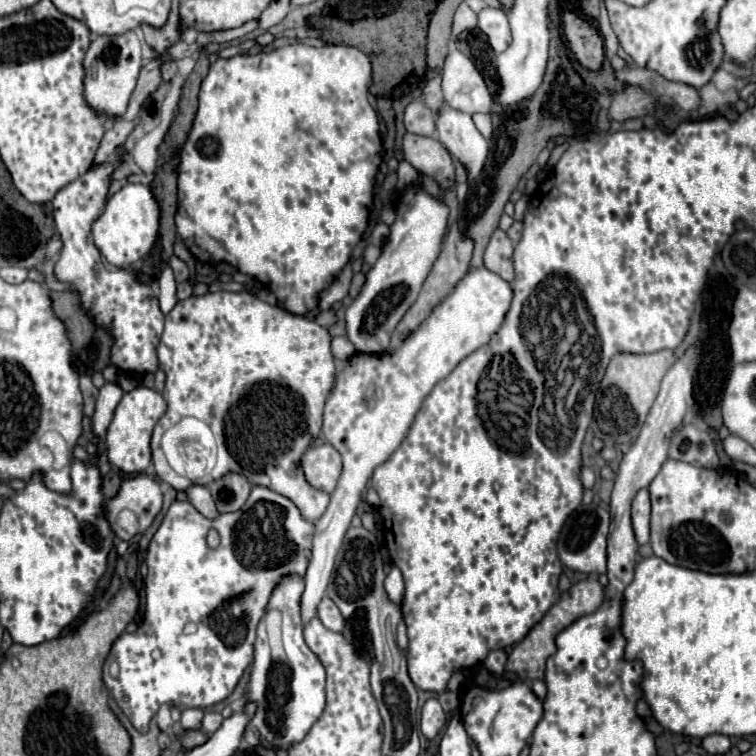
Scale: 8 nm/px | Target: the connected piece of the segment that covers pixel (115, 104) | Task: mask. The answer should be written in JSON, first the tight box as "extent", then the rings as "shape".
{"extent":[85,31,141,119],"shape":[[[127,31],[123,35],[107,37],[95,35],[91,39],[91,47],[85,55],[85,99],[87,103],[99,111],[107,113],[111,119],[125,113],[129,105],[129,97],[135,89],[139,71],[141,71],[141,43],[135,31]]]}

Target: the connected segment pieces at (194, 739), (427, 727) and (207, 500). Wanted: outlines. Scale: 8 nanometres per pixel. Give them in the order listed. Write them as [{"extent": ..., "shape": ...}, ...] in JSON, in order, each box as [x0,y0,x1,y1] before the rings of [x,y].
[{"extent":[181,731,205,749],"shape":[[[183,731],[181,733],[181,745],[187,749],[191,749],[203,741],[205,741],[205,735],[201,731]]]},{"extent":[421,699,447,739],"shape":[[[427,699],[425,705],[421,707],[421,733],[427,739],[435,739],[439,735],[439,731],[443,729],[447,721],[447,715],[443,711],[443,707],[439,705],[437,699]]]},{"extent":[185,485,219,517],"shape":[[[191,485],[185,493],[187,493],[189,501],[195,505],[195,509],[199,509],[199,513],[203,513],[205,517],[217,517],[219,515],[207,485]]]}]

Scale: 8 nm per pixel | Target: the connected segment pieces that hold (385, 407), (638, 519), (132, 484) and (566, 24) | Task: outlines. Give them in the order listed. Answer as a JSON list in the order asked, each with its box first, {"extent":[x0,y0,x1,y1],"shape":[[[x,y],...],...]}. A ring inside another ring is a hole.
[{"extent":[301,267,511,623],"shape":[[[485,267],[471,269],[455,285],[453,293],[433,309],[431,317],[427,317],[427,321],[423,321],[423,325],[419,325],[419,329],[407,337],[393,355],[353,355],[347,361],[347,367],[337,375],[335,387],[325,403],[321,433],[341,453],[343,473],[325,515],[315,525],[313,555],[305,571],[305,591],[301,595],[303,623],[309,623],[317,613],[317,605],[323,599],[335,569],[335,555],[373,469],[387,461],[387,457],[391,457],[401,445],[423,397],[427,397],[435,383],[447,377],[461,359],[485,345],[491,335],[497,333],[511,305],[511,297],[511,285],[499,275]]]},{"extent":[631,489,651,545],"shape":[[[641,489],[631,507],[631,519],[633,519],[633,531],[639,545],[649,543],[649,513],[651,513],[651,501],[647,489]]]},{"extent":[103,473,163,541],"shape":[[[139,473],[137,477],[125,479],[121,483],[119,493],[103,505],[103,511],[105,511],[105,517],[111,525],[111,529],[117,533],[117,537],[123,541],[129,541],[131,535],[125,533],[115,523],[117,513],[125,507],[135,511],[139,517],[141,531],[145,531],[153,523],[155,515],[161,511],[161,505],[163,505],[163,493],[161,493],[161,485],[159,485],[157,475],[155,473]]]},{"extent":[563,13,603,69],"shape":[[[575,13],[563,15],[563,33],[575,59],[587,69],[599,69],[603,63],[603,41],[597,31]]]}]

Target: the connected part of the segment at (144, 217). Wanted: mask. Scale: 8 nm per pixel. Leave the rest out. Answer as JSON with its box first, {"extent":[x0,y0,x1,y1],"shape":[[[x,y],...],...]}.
{"extent":[91,183,159,269],"shape":[[[141,183],[123,185],[107,201],[103,213],[97,217],[97,221],[91,227],[95,247],[99,249],[99,253],[113,267],[119,267],[119,269],[125,269],[131,263],[143,259],[155,243],[157,231],[159,231],[159,207],[151,195],[151,189],[147,185],[141,185]]]}

